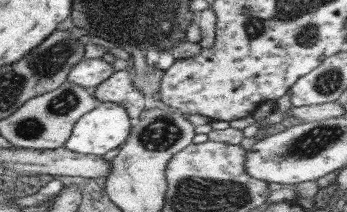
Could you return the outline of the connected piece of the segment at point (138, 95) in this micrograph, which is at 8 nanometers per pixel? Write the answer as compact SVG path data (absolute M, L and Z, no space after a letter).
M124 69L115 71L100 82L92 93L99 103L115 102L123 106L132 121L137 120L144 109L144 95L133 87L129 72Z

